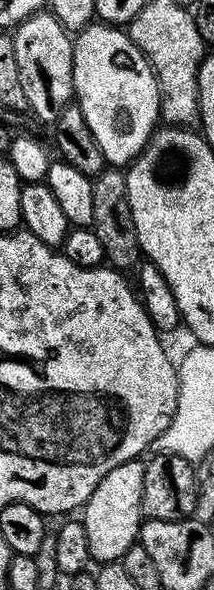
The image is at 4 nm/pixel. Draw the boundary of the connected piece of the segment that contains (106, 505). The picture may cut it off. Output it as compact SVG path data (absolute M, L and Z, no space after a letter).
M133 460L126 464L118 464L118 468L113 468L103 478L90 500L84 503L82 521L86 528L86 536L90 540L93 563L120 562L126 551L137 545L142 521L140 501L143 475L143 461Z

